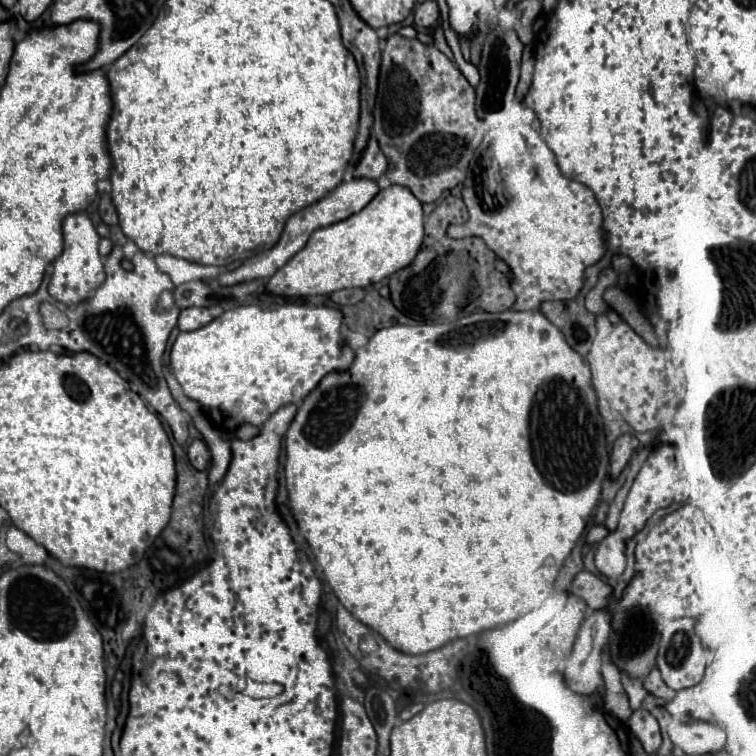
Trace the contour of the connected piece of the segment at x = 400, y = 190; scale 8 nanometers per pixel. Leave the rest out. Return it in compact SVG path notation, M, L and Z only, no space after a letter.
M392 184L380 190L360 212L348 216L346 220L316 230L310 236L306 248L302 248L284 268L280 268L268 280L268 292L282 296L312 296L312 294L332 294L342 288L366 288L408 266L418 254L422 238L424 238L424 212L420 200L410 192L410 188Z

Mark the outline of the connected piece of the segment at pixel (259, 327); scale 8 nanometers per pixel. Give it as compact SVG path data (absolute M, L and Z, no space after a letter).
M309 304L236 306L198 330L180 332L170 350L170 368L174 370L184 394L204 404L208 418L216 428L232 432L244 422L262 426L264 420L268 420L268 416L272 416L280 406L290 402L298 404L328 372L346 370L352 364L354 352L348 346L340 346L340 324L340 310L325 305L318 308Z

